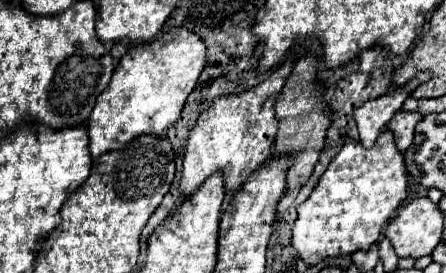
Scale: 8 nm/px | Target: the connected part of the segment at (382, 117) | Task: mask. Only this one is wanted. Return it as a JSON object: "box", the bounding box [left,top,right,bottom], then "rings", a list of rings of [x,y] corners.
{"box":[354,85,410,147],"rings":[[[404,85],[382,97],[370,99],[354,109],[354,121],[358,125],[360,141],[364,147],[372,147],[376,143],[378,135],[392,119],[392,115],[402,109],[402,103],[408,95],[410,95],[410,89]]]}

